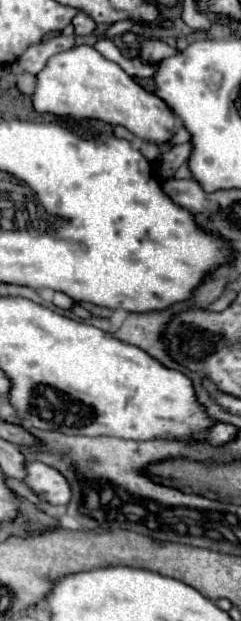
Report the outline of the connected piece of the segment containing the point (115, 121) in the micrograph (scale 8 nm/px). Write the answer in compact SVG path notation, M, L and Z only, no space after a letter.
M78 45L68 51L56 53L48 59L44 69L36 73L36 89L32 93L32 105L38 113L54 113L60 117L72 117L76 121L100 119L110 125L124 125L136 137L162 145L170 139L174 113L154 93L144 91L120 65L102 57L90 45Z

